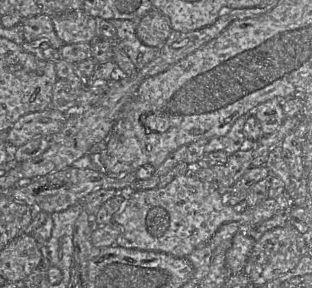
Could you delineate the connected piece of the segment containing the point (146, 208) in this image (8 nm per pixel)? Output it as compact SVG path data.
M190 173L176 176L162 188L133 190L131 186L123 188L122 192L124 203L112 219L113 223L121 226L121 234L115 245L163 252L178 258L187 258L197 247L209 241L225 223L260 224L292 206L290 196L284 190L277 198L266 198L252 207L245 203L232 207L211 183L203 182Z

